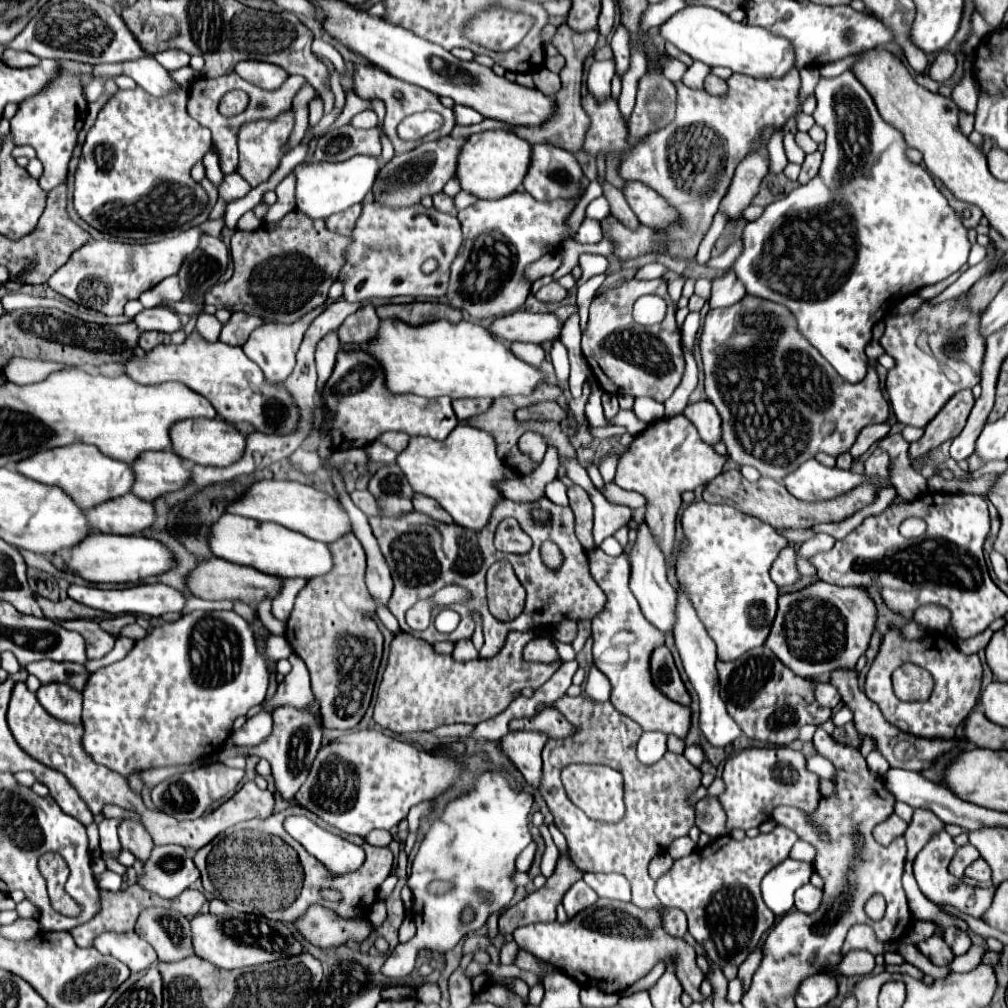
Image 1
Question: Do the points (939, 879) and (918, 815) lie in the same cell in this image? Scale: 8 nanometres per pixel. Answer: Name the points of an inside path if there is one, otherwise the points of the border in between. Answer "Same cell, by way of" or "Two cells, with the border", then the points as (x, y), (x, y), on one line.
Two cells, with the border (914, 861), (914, 859), (917, 857), (917, 854), (925, 847), (925, 844), (927, 844), (927, 842), (937, 832), (940, 832), (940, 829), (944, 829)

